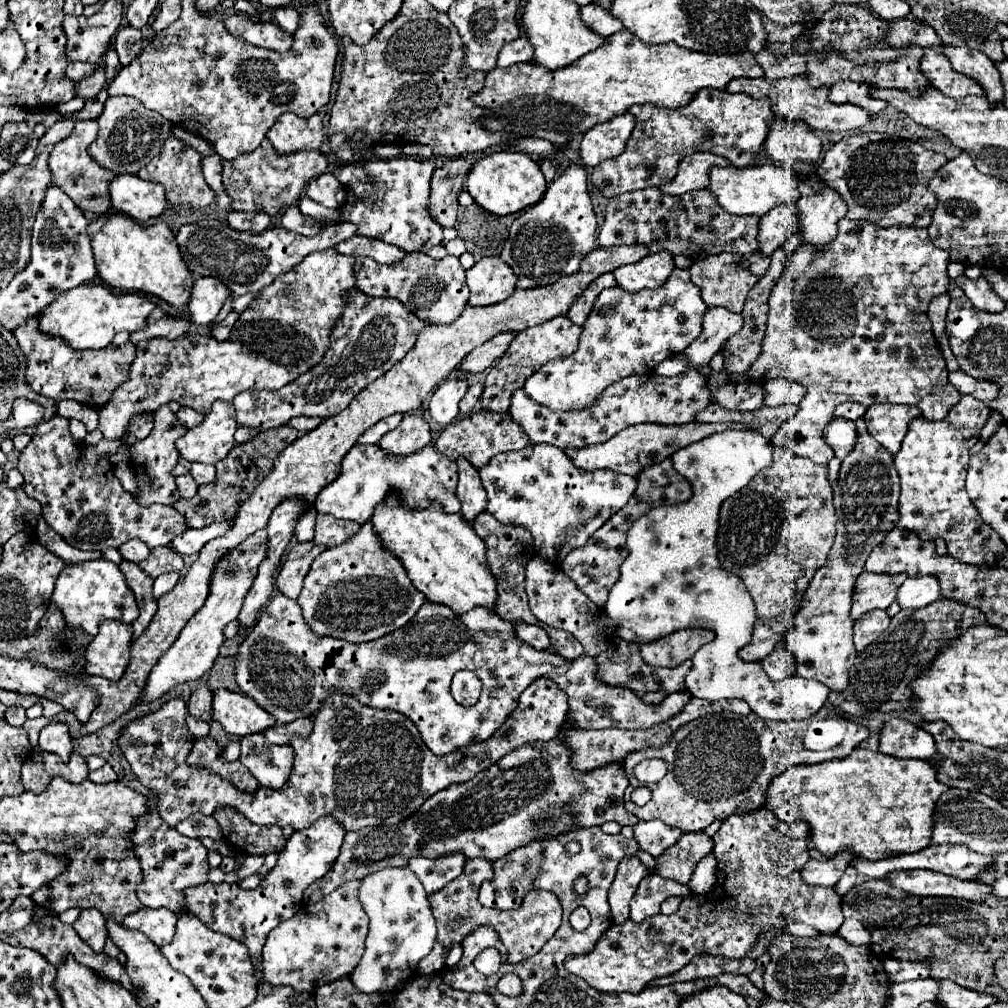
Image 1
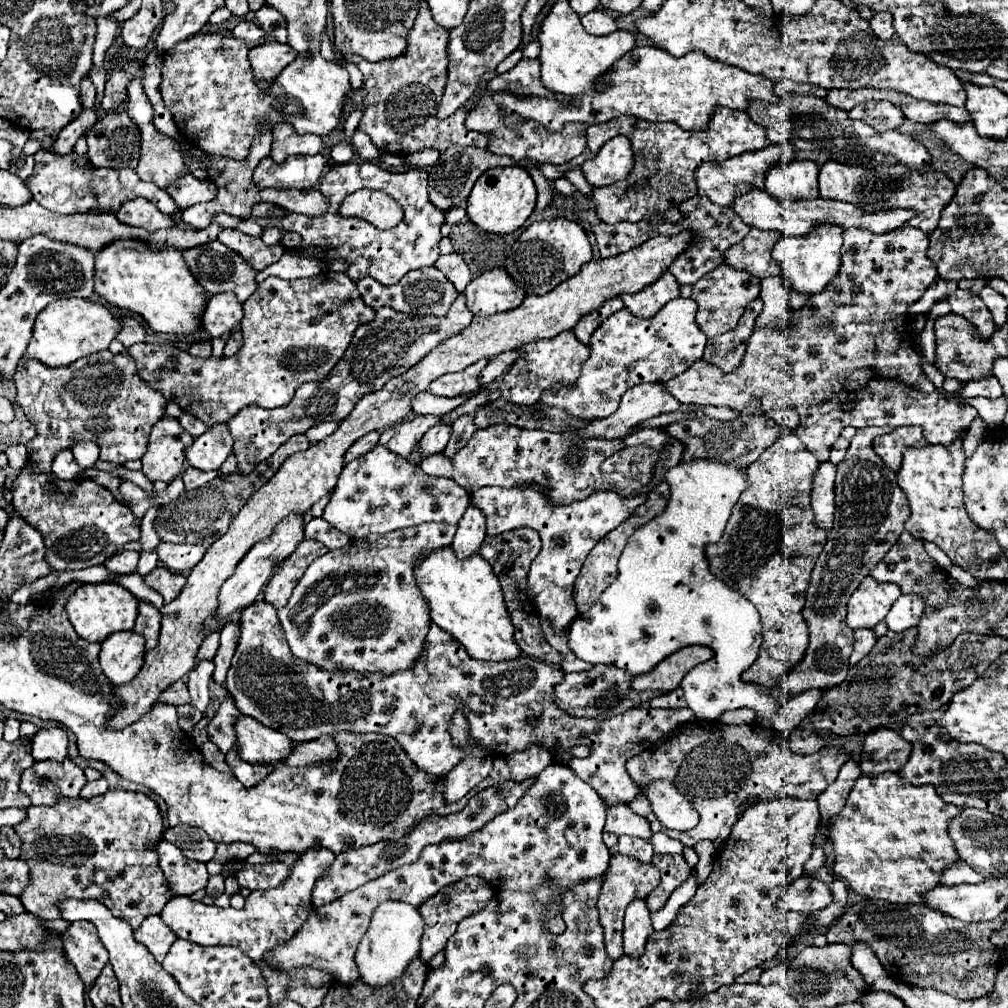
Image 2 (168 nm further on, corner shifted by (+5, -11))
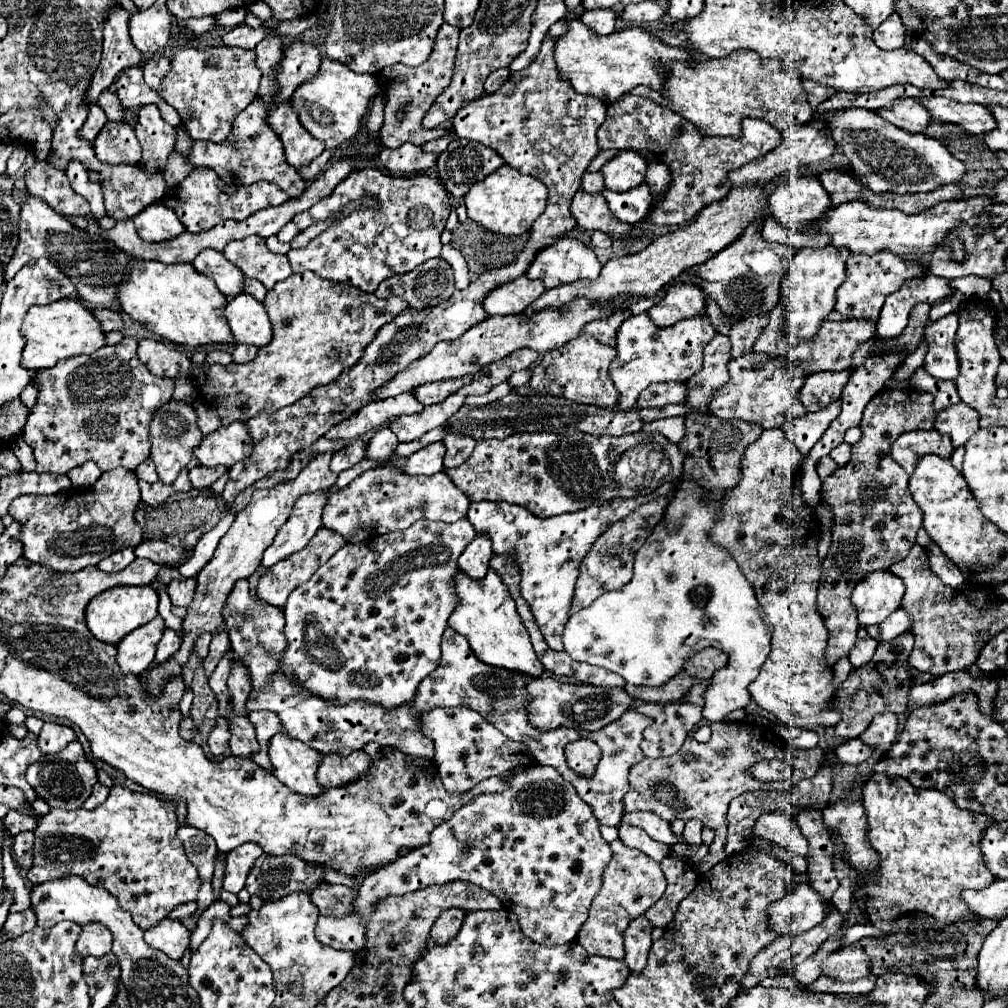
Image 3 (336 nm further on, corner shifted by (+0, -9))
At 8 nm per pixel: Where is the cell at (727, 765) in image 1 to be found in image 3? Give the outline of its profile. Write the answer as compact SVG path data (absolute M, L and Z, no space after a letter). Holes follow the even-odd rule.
M717 722L717 724L711 724L711 730L713 730L713 736L705 744L697 742L693 738L693 732L691 732L691 734L687 734L685 744L681 746L681 750L677 754L667 756L667 758L645 758L639 764L635 764L629 772L631 790L624 798L625 813L633 811L653 812L667 822L673 822L675 818L681 818L683 822L697 818L703 822L705 828L711 828L715 832L715 840L711 844L711 855L707 855L696 865L696 870L700 874L706 874L707 870L711 870L713 866L727 857L724 851L725 838L727 838L725 816L727 816L729 802L735 796L741 796L743 792L751 790L751 788L763 788L763 790L779 788L779 782L755 780L749 772L751 766L755 766L757 762L761 762L765 758L783 758L793 766L793 778L791 780L797 784L803 778L813 778L825 762L825 754L821 748L797 750L795 746L785 742L769 726L761 726L755 722L749 722L749 724L747 722ZM689 754L695 756L691 762L685 760ZM661 783L677 786L679 796L683 798L683 802L687 802L687 810L675 812L669 806L659 804L657 798L653 798L651 787Z

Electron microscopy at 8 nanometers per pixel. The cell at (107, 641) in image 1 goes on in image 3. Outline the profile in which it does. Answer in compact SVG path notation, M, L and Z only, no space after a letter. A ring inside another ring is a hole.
M157 614L149 624L135 628L117 644L117 664L123 674L141 674L155 660L155 650L163 634L165 622Z

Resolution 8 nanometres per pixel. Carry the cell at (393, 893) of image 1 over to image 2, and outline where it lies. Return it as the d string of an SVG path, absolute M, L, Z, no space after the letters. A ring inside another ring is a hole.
M384 902L376 908L370 928L358 944L356 950L356 966L360 970L360 978L370 986L384 986L402 976L406 966L420 952L420 938L424 934L424 920L416 906L404 902Z

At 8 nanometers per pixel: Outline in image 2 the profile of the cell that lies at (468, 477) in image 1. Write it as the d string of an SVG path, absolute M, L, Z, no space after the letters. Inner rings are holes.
M470 506L464 512L462 520L458 522L458 532L454 536L452 550L458 556L458 560L466 560L468 556L478 554L484 538L486 538L486 518L478 508Z

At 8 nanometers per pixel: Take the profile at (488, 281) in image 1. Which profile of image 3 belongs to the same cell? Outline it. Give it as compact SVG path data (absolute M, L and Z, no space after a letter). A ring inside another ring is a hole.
M519 276L511 282L505 282L497 288L493 288L485 300L483 308L489 316L507 316L507 314L519 314L529 306L533 300L537 300L543 294L545 286L539 280L529 280L527 276Z

